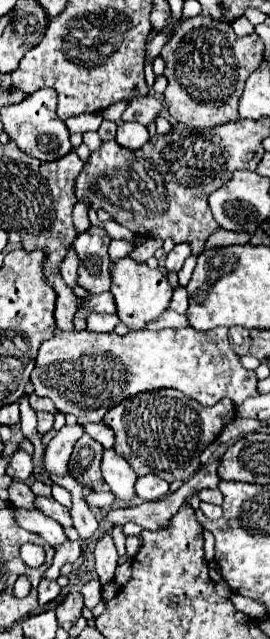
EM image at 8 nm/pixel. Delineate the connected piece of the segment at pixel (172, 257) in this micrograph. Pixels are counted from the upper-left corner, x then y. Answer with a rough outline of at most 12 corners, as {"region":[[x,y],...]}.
{"region":[[178,243],[168,253],[168,271],[180,271],[186,257],[192,255],[188,243]]}

